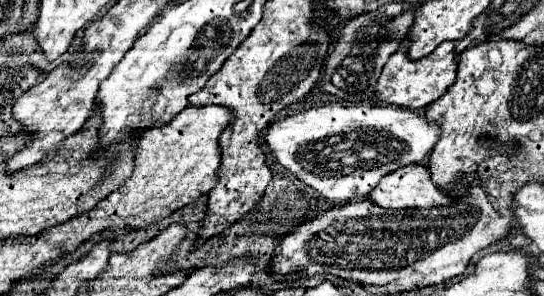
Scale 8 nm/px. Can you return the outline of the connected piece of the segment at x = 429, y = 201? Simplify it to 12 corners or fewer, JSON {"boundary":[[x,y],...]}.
{"boundary":[[420,163],[382,177],[368,199],[386,209],[450,207]]}

